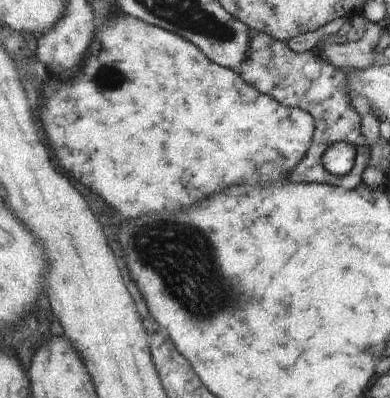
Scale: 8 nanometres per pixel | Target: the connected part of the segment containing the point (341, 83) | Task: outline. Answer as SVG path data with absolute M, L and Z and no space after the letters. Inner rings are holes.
M249 30L249 56L243 64L239 64L239 68L235 68L235 72L243 80L247 80L255 90L271 96L279 104L309 112L315 124L311 146L305 152L305 156L299 160L295 170L291 170L291 174L287 176L289 182L307 182L307 184L319 182L345 190L357 188L363 182L363 172L369 166L371 148L361 136L361 114L357 114L349 102L343 70L337 70L329 62L321 60L315 50L297 54L289 50L285 42L279 42L273 36L267 36L259 30ZM339 142L351 144L355 148L355 166L345 176L331 176L327 170L323 170L321 156L329 144L339 144Z

